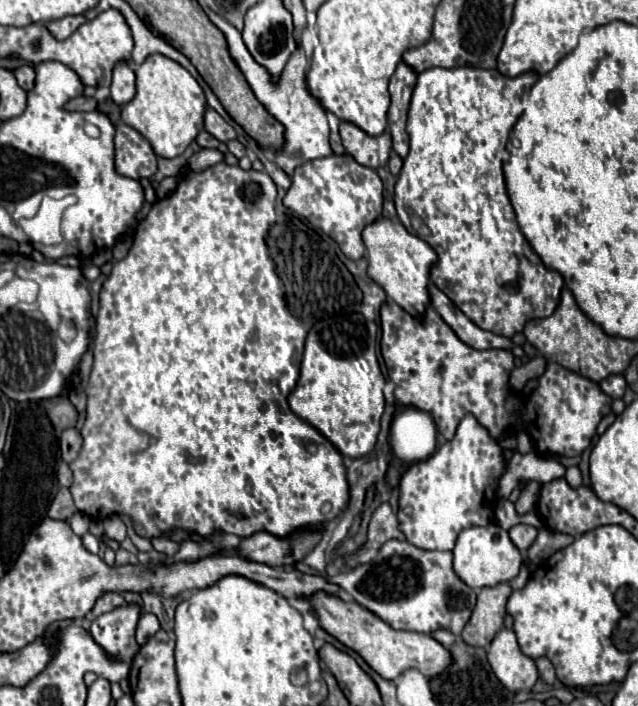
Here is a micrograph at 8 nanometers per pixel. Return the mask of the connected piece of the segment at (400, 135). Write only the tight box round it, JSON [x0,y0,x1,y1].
[387,62,417,158]

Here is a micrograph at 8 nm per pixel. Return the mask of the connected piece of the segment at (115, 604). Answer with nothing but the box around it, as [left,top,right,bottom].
[91,594,125,618]

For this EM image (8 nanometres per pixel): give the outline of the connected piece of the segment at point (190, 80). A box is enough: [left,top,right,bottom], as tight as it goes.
[121,54,207,158]

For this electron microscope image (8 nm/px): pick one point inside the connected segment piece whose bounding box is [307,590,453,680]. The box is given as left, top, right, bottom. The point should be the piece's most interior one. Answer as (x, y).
(390, 652)

